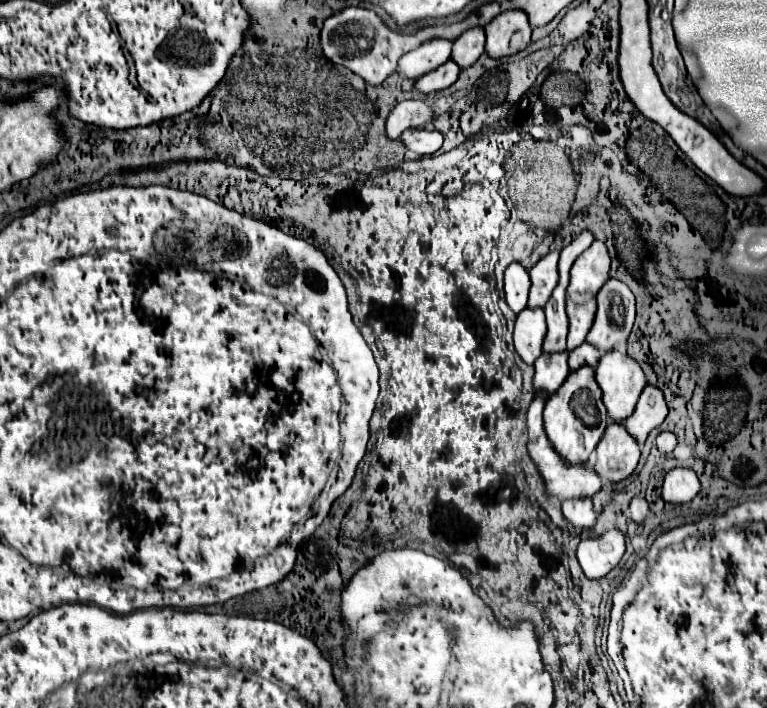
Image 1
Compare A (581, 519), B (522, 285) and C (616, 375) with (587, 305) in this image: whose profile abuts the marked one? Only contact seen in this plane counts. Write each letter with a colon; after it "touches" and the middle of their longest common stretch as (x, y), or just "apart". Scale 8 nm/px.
A: apart
B: apart
C: apart

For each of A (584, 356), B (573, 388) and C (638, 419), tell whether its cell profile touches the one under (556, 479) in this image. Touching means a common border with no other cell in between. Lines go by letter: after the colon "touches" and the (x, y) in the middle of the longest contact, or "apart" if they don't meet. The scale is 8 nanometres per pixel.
A: apart
B: touches (551, 442)
C: apart

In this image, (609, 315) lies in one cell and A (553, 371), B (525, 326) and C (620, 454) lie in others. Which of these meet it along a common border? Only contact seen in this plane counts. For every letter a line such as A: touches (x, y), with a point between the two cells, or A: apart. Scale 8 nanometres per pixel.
A: apart
B: apart
C: apart

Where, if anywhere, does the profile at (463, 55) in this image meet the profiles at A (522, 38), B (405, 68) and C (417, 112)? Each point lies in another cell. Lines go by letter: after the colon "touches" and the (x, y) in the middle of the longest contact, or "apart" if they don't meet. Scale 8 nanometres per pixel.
A: touches (484, 39)
B: touches (452, 48)
C: apart

